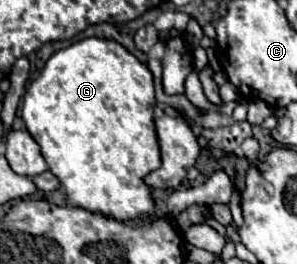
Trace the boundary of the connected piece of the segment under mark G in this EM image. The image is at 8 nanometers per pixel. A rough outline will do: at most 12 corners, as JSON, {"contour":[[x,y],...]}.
{"contour":[[113,39],[55,51],[21,117],[69,203],[153,209],[153,75]]}

